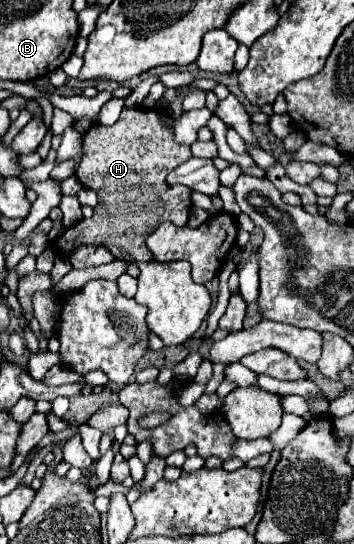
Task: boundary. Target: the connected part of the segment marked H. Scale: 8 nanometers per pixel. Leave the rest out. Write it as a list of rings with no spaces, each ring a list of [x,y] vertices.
[[[141,106],[123,108],[113,126],[97,122],[83,134],[83,158],[75,176],[83,186],[97,190],[99,204],[95,206],[95,216],[66,228],[53,242],[59,253],[68,255],[82,245],[117,246],[135,262],[151,262],[151,250],[145,244],[147,236],[167,220],[177,226],[187,224],[193,190],[183,184],[169,188],[165,178],[191,158],[191,150],[173,142],[173,132],[163,124],[161,112],[159,108]]]

